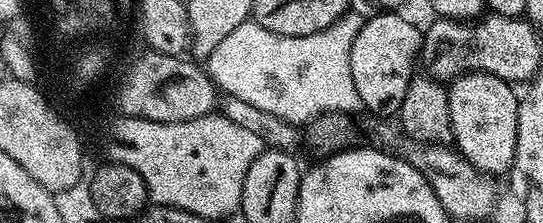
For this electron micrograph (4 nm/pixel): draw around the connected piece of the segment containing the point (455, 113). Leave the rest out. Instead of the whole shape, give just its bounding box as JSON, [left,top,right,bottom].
[448,74,520,176]

